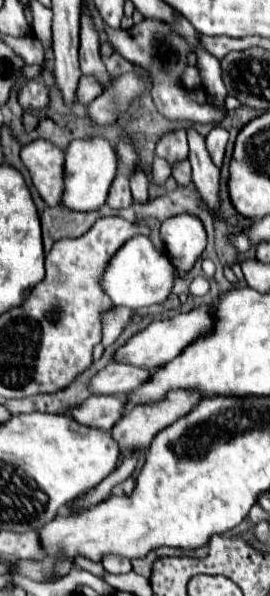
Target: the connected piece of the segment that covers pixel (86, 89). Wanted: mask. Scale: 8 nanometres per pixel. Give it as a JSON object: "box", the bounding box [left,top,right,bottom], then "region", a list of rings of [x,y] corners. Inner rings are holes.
{"box":[76,76,102,104],"region":[[[82,76],[80,84],[78,84],[78,92],[76,98],[80,104],[90,104],[94,98],[98,98],[102,94],[102,86],[98,86],[98,80],[94,76]]]}

